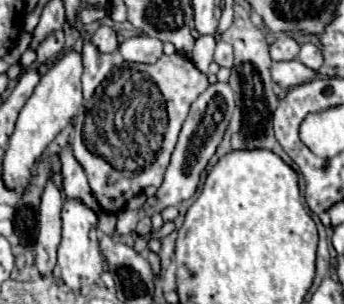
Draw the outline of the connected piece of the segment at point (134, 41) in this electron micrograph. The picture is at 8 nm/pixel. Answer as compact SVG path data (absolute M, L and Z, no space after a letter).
M133 36L127 38L119 46L119 54L127 62L141 62L141 64L153 64L163 54L163 42L149 36Z

